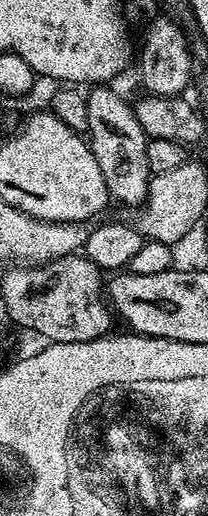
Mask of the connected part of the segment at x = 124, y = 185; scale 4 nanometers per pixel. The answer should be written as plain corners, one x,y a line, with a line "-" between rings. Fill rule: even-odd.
94,87
85,94
88,107
88,144
96,163
100,163
100,175
104,175
106,190
111,198
123,201
126,205
141,206
148,195
150,178
152,176
148,165
148,151
146,150
147,135
144,127
136,119
131,102
125,101
114,87

